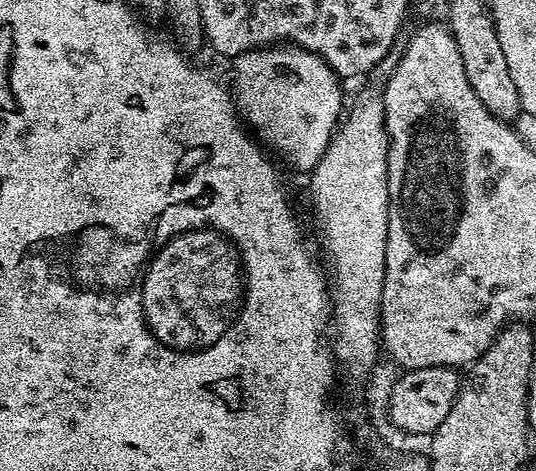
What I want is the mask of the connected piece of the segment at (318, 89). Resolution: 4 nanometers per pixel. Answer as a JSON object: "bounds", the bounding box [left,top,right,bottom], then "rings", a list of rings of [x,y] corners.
{"bounds":[232,44,343,171],"rings":[[[289,44],[249,50],[233,59],[232,66],[234,105],[253,137],[267,147],[270,145],[275,150],[273,153],[279,159],[282,157],[292,169],[313,171],[343,117],[343,83],[337,72],[318,54]]]}

